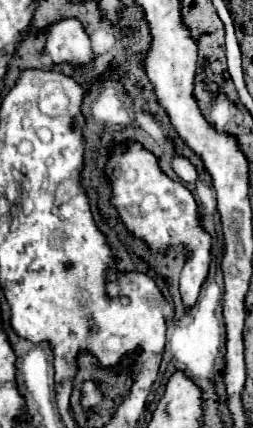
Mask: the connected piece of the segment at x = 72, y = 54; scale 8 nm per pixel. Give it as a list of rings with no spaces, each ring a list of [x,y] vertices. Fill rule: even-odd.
[[[64,19],[64,21],[50,25],[46,53],[52,57],[54,63],[72,61],[74,65],[84,65],[96,57],[90,45],[90,37],[86,37],[82,25],[76,19]]]

